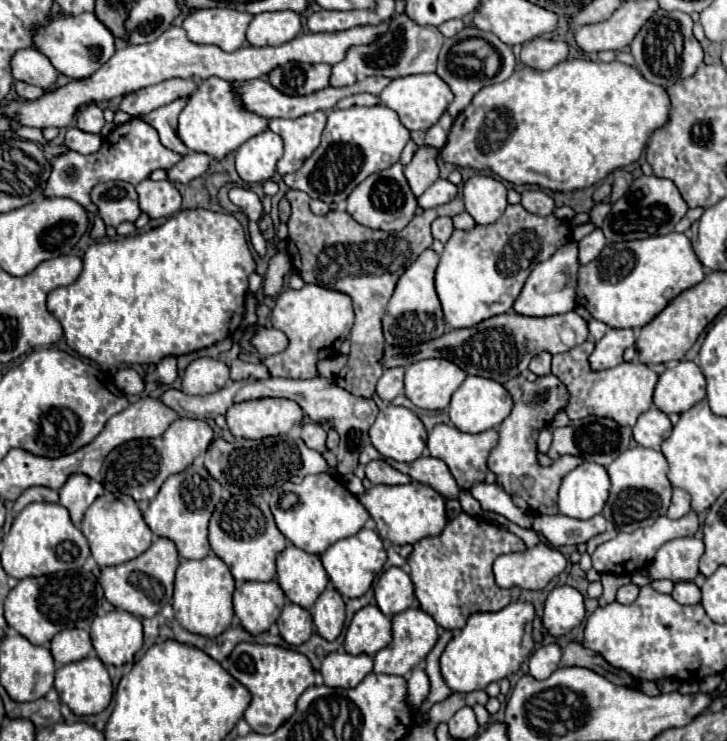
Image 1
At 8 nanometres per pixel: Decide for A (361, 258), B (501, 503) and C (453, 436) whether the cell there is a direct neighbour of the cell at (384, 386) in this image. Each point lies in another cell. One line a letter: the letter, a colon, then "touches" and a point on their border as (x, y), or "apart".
A: touches (377, 381)
B: apart
C: apart

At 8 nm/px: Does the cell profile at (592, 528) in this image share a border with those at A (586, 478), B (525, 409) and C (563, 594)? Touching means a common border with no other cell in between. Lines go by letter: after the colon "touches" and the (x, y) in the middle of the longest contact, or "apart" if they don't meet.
A: touches (579, 519)
B: touches (546, 515)
C: apart

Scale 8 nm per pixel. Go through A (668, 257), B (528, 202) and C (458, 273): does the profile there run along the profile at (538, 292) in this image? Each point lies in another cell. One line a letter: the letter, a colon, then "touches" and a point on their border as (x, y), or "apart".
A: touches (576, 285)
B: apart
C: touches (535, 266)

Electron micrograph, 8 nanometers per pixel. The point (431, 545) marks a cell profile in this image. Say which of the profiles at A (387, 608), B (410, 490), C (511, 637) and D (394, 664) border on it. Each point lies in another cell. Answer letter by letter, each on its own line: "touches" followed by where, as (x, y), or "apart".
A: touches (413, 585)
B: touches (433, 536)
C: touches (487, 612)
D: touches (430, 615)

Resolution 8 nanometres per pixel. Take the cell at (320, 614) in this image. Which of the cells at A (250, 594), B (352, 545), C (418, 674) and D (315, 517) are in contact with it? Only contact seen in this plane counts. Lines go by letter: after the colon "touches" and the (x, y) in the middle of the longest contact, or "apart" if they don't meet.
A: apart
B: touches (336, 590)
C: apart
D: apart

